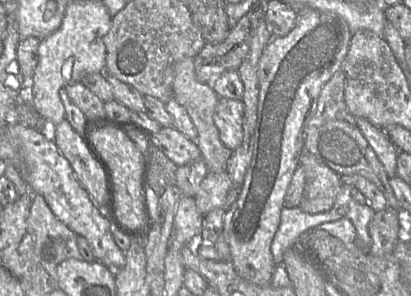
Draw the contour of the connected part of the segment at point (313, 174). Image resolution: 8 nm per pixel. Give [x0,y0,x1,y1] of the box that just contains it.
[300,151,343,214]

